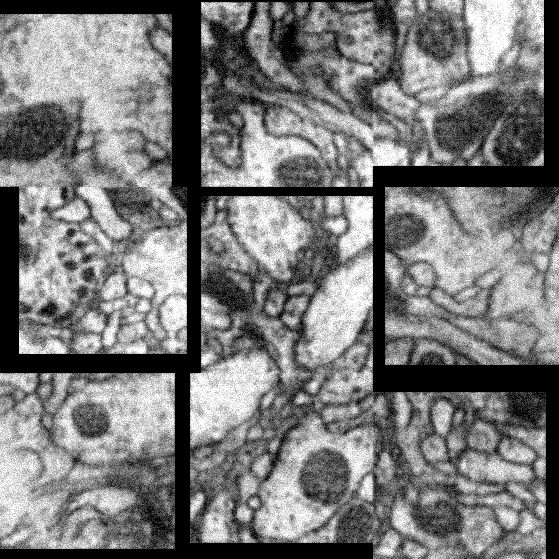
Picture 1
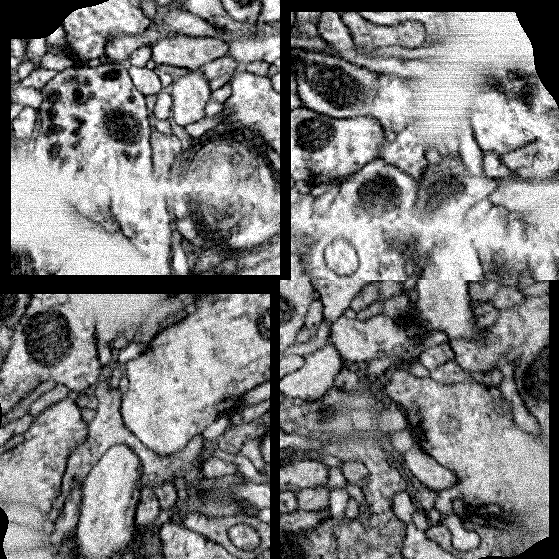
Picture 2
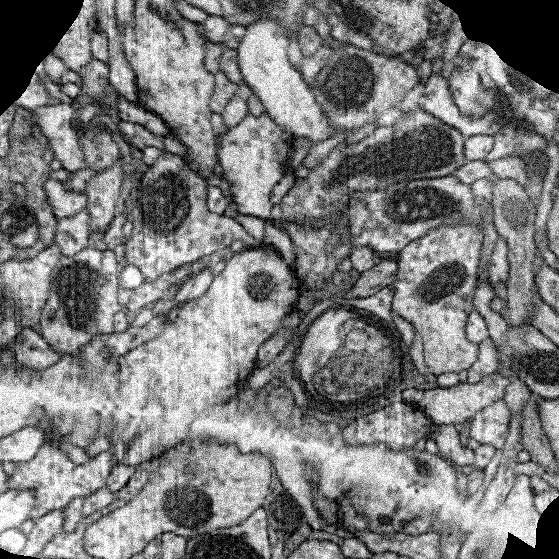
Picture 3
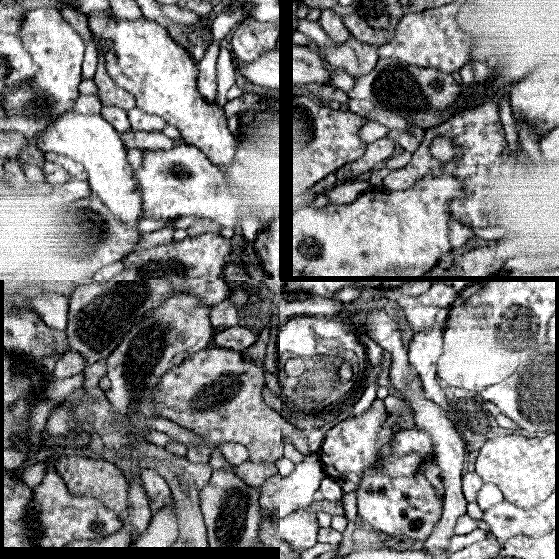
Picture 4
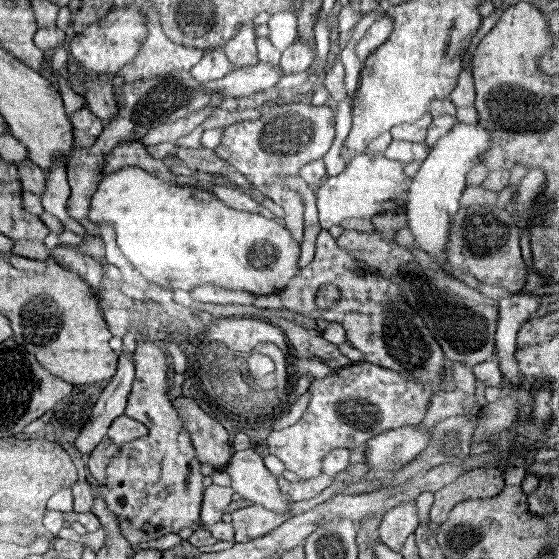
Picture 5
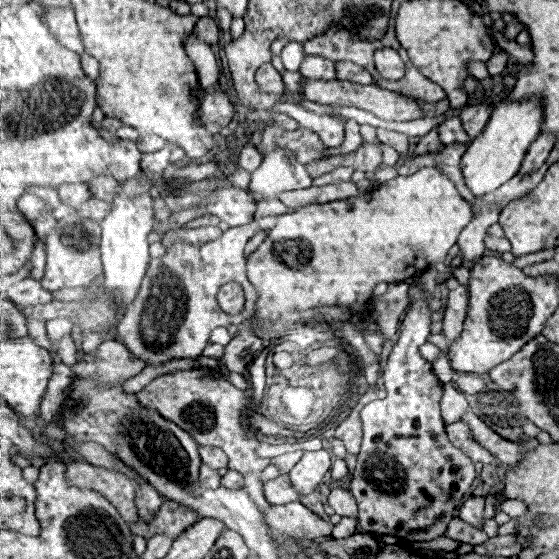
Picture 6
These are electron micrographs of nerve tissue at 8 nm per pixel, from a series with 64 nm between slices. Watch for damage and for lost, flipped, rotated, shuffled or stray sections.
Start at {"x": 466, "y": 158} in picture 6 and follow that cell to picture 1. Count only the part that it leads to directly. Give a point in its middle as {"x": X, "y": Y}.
{"x": 333, "y": 324}

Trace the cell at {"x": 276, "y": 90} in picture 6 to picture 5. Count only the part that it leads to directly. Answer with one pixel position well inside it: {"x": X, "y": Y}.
{"x": 297, "y": 56}

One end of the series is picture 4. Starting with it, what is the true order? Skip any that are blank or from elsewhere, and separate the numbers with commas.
4, 3, 5, 1, 2, 6

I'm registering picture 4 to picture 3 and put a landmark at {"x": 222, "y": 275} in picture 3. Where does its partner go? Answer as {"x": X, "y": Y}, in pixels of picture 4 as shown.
{"x": 318, "y": 212}

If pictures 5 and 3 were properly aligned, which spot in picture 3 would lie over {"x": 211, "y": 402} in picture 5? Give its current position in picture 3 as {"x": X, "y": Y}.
{"x": 364, "y": 402}

